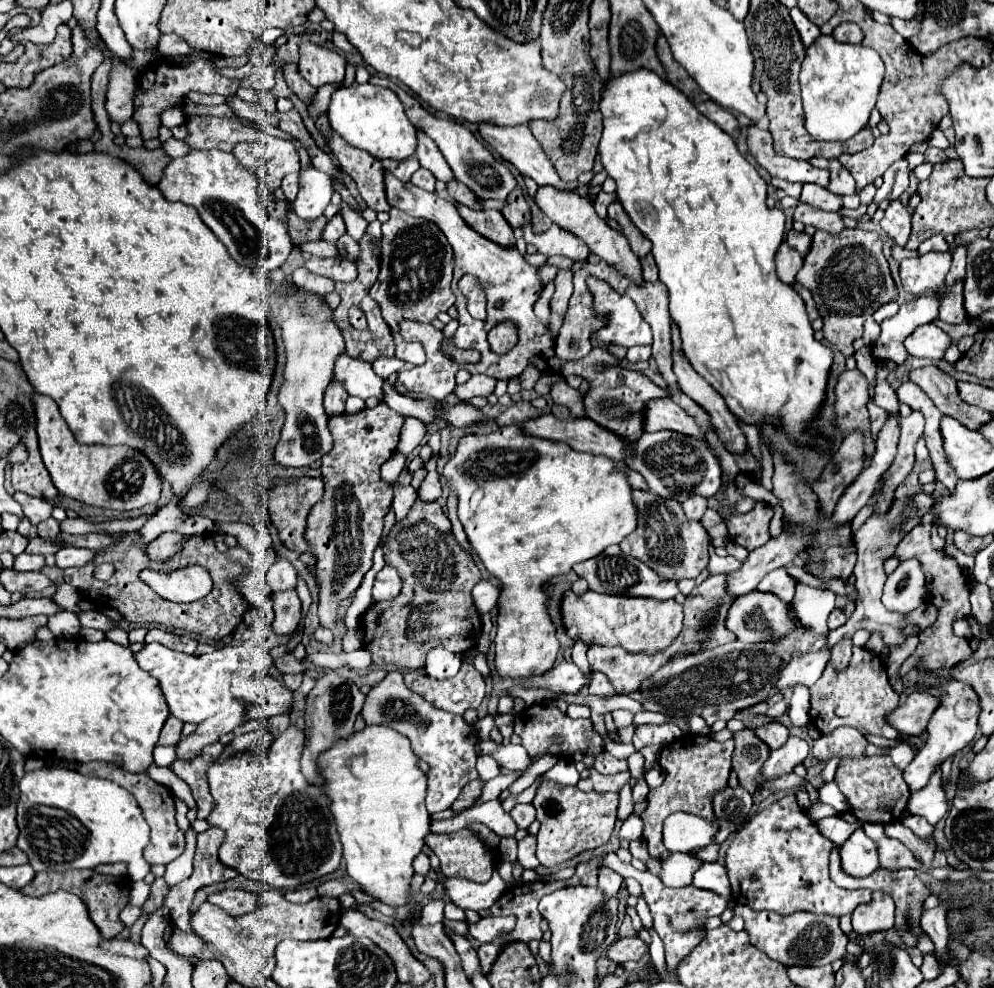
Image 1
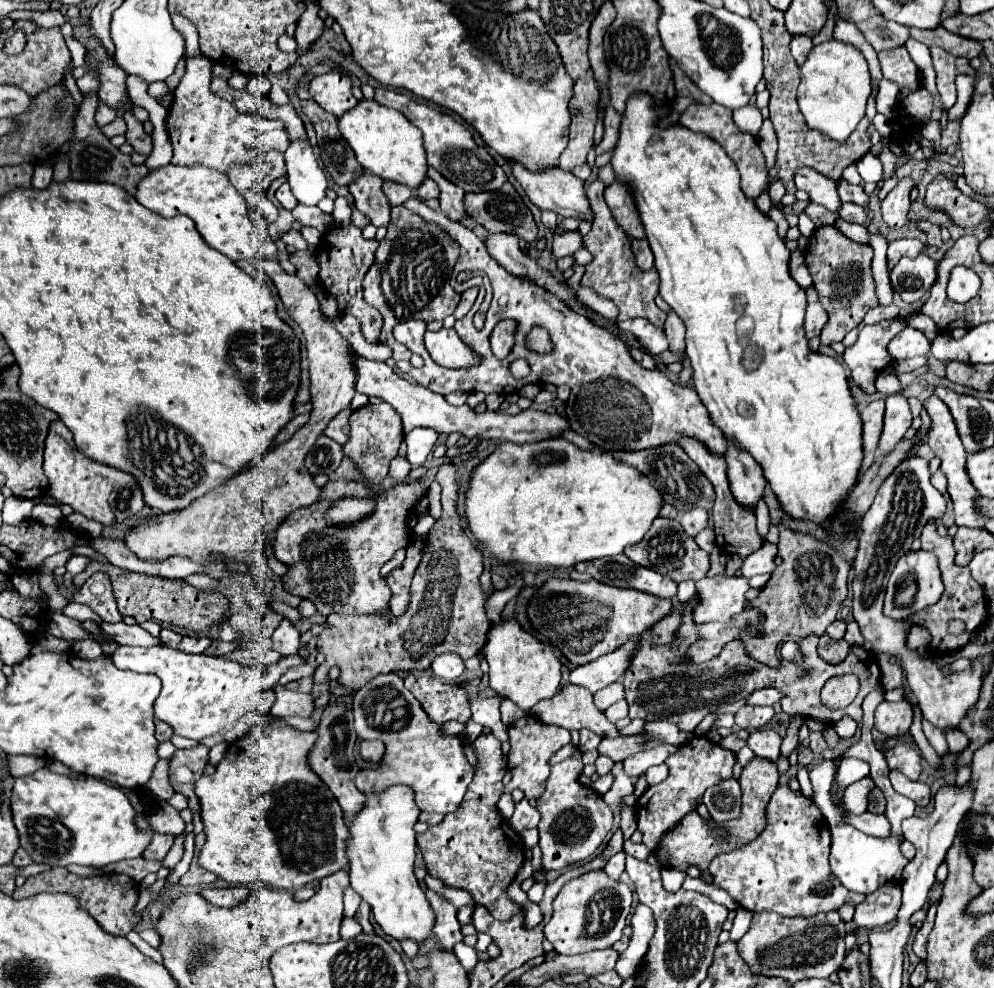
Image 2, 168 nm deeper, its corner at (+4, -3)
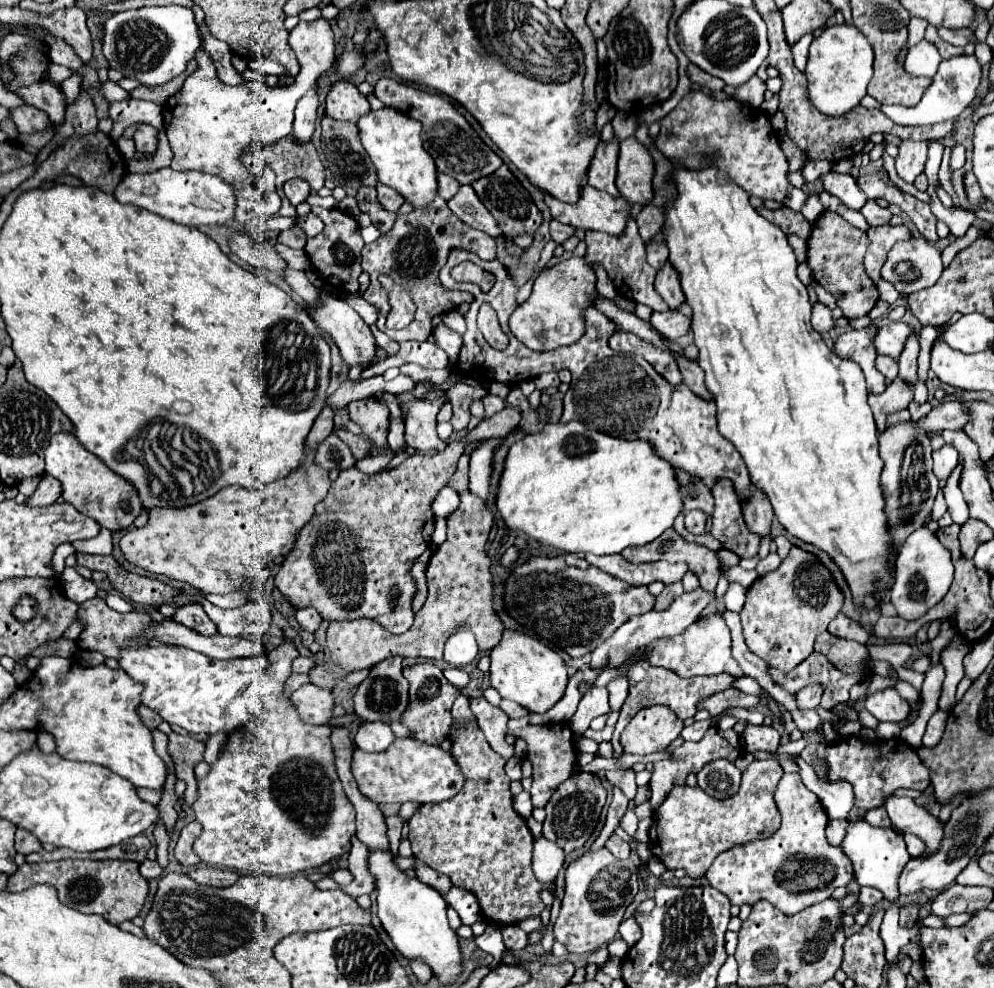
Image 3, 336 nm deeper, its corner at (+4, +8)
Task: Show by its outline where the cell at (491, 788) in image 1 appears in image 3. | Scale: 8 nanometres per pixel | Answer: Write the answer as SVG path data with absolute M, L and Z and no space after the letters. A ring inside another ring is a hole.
M521 717L521 719L511 719L509 721L507 733L519 735L521 739L527 741L527 747L529 747L527 759L533 763L533 789L529 791L531 801L533 801L533 807L545 807L547 801L551 799L551 795L555 793L555 789L571 777L571 767L577 759L575 737L573 737L571 727L567 723L531 725L527 717Z

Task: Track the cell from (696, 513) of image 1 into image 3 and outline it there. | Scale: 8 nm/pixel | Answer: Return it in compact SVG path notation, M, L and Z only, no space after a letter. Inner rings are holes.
M685 511L685 529L687 529L689 533L695 533L695 535L705 533L705 523L707 523L705 513Z

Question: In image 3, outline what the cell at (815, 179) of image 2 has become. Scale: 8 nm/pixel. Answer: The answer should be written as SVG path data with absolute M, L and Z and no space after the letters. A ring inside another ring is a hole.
M831 171L831 173L823 175L821 179L823 179L823 183L825 183L825 189L827 189L831 195L839 197L847 207L851 207L851 209L855 209L855 211L859 211L859 209L869 201L867 195L859 189L857 179L855 179L853 175L839 175L839 173Z

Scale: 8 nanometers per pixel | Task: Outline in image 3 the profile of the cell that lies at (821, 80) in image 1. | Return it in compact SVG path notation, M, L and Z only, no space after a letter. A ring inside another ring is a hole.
M833 25L813 39L807 63L807 81L811 103L825 115L841 117L849 113L867 95L867 85L873 77L873 49L867 37L853 25Z

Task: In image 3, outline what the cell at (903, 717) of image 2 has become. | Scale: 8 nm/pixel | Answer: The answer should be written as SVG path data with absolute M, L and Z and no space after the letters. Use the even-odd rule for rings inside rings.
M895 689L875 691L865 699L865 709L875 715L879 721L899 723L909 715L909 703L899 697Z

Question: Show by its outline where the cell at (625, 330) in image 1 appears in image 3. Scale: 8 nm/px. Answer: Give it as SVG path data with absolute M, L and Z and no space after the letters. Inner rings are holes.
M667 311L667 313L653 313L649 321L659 333L663 333L669 339L679 339L691 329L691 317L685 317L679 311Z

